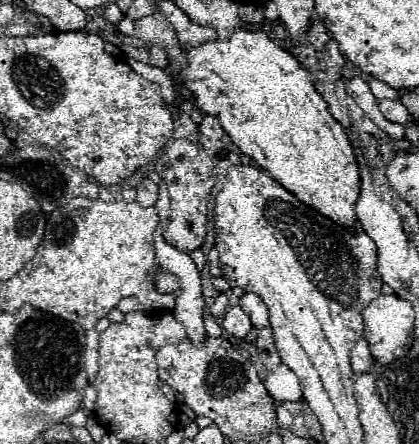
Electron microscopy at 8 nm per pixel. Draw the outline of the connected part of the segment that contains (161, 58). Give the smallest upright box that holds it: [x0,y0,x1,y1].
[148,46,170,68]

